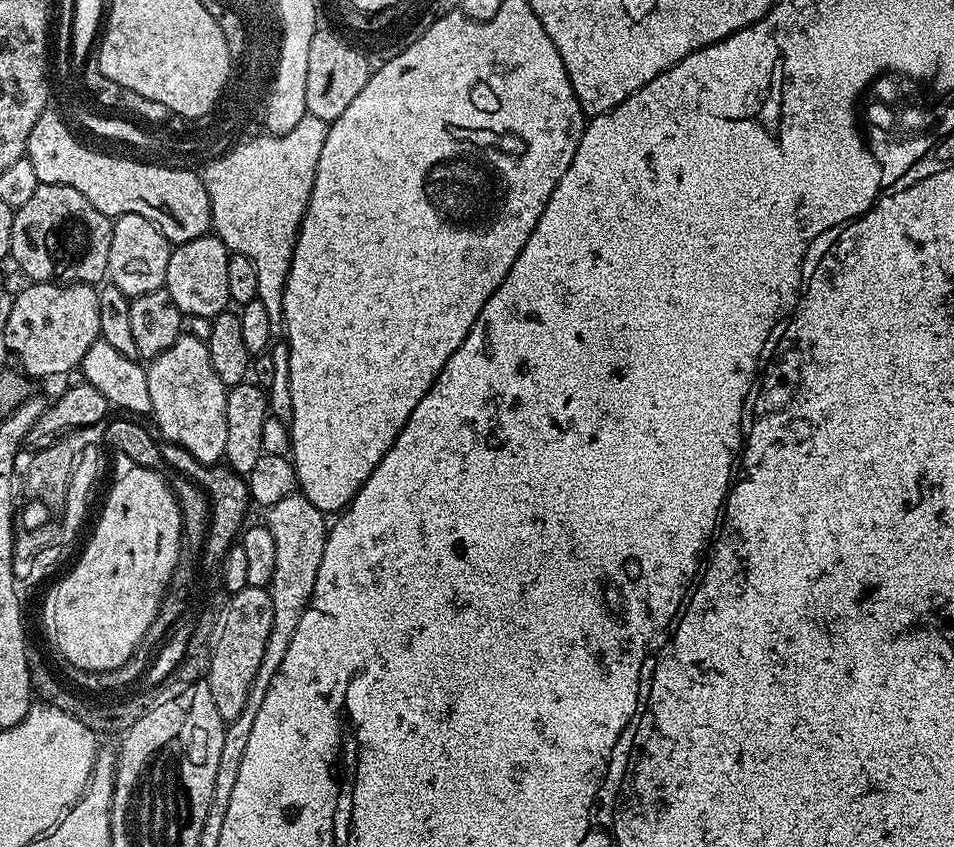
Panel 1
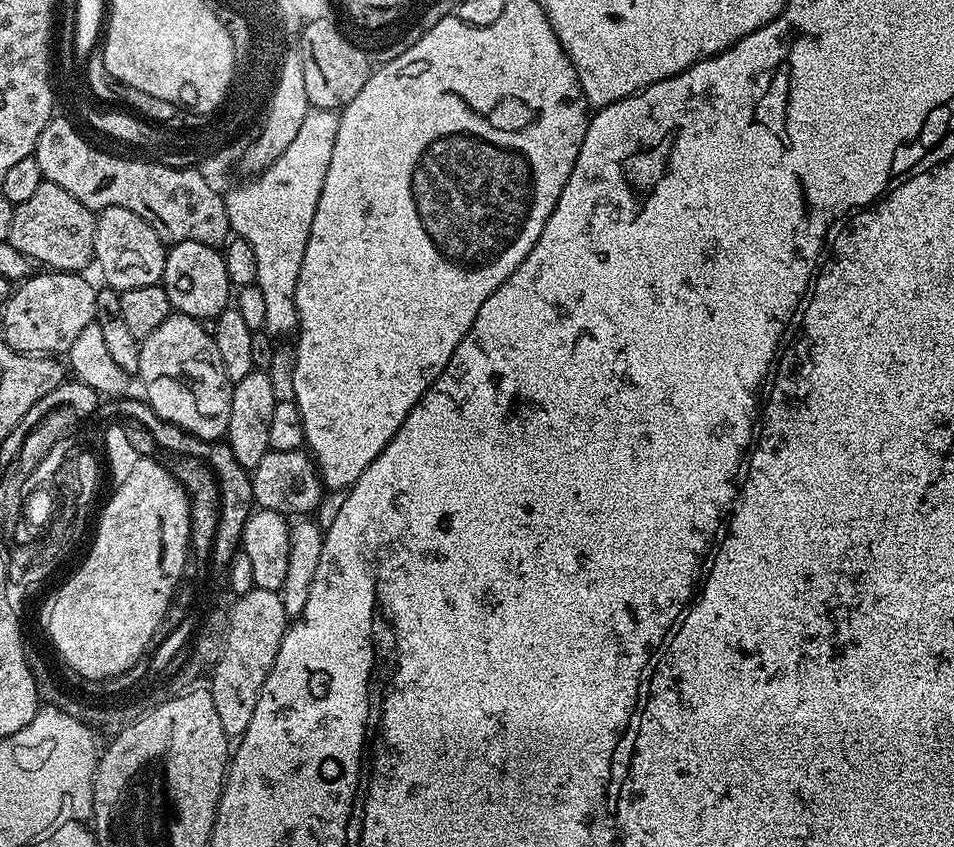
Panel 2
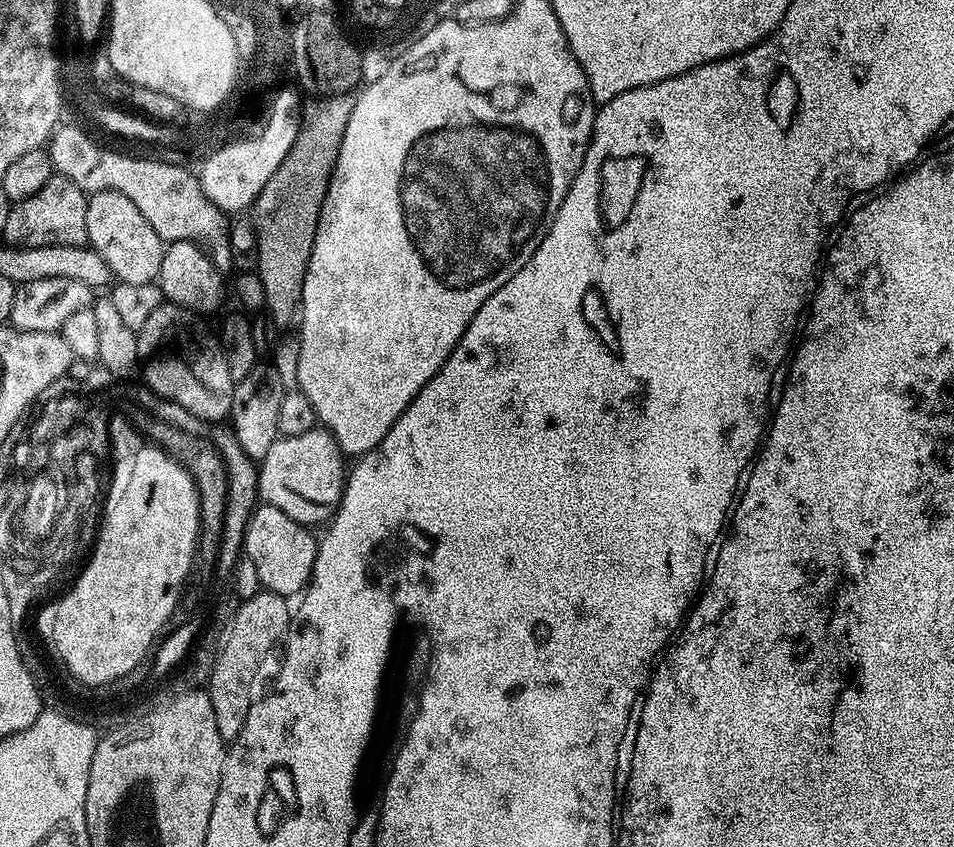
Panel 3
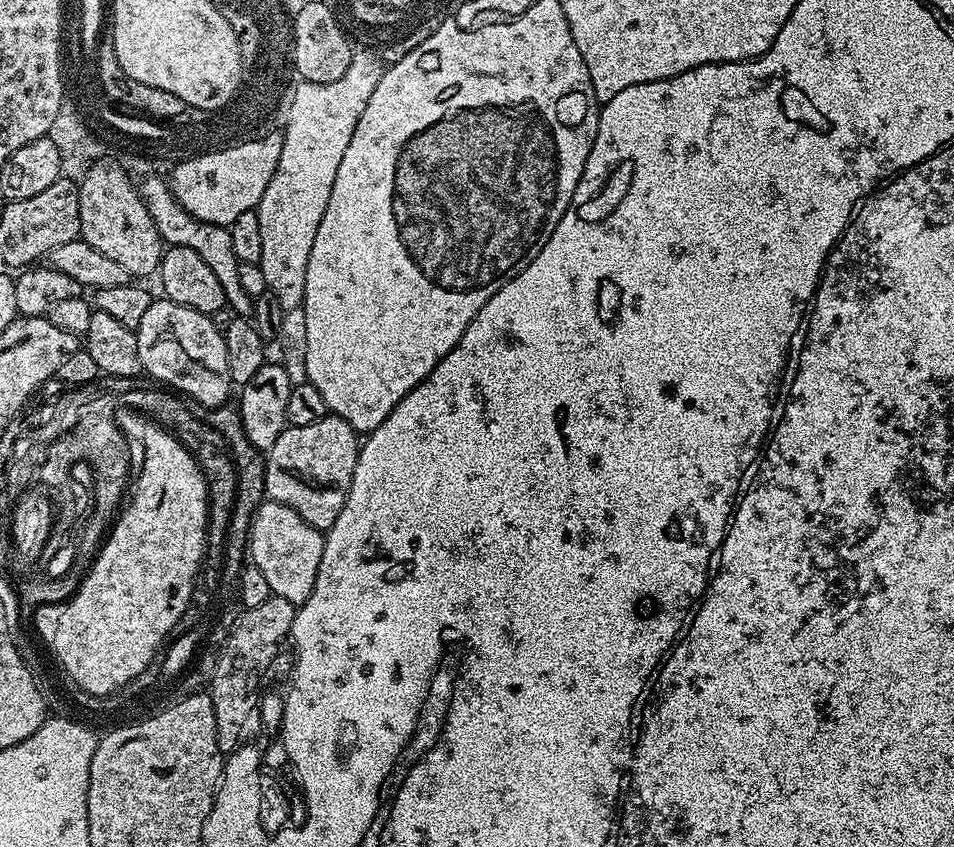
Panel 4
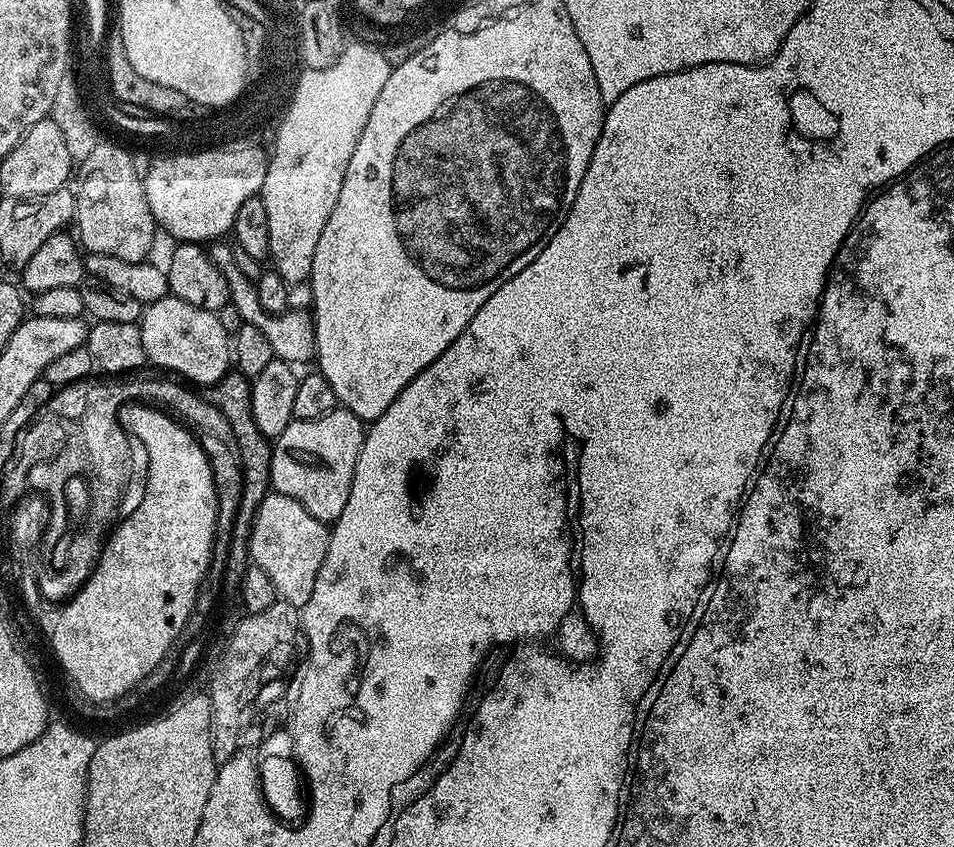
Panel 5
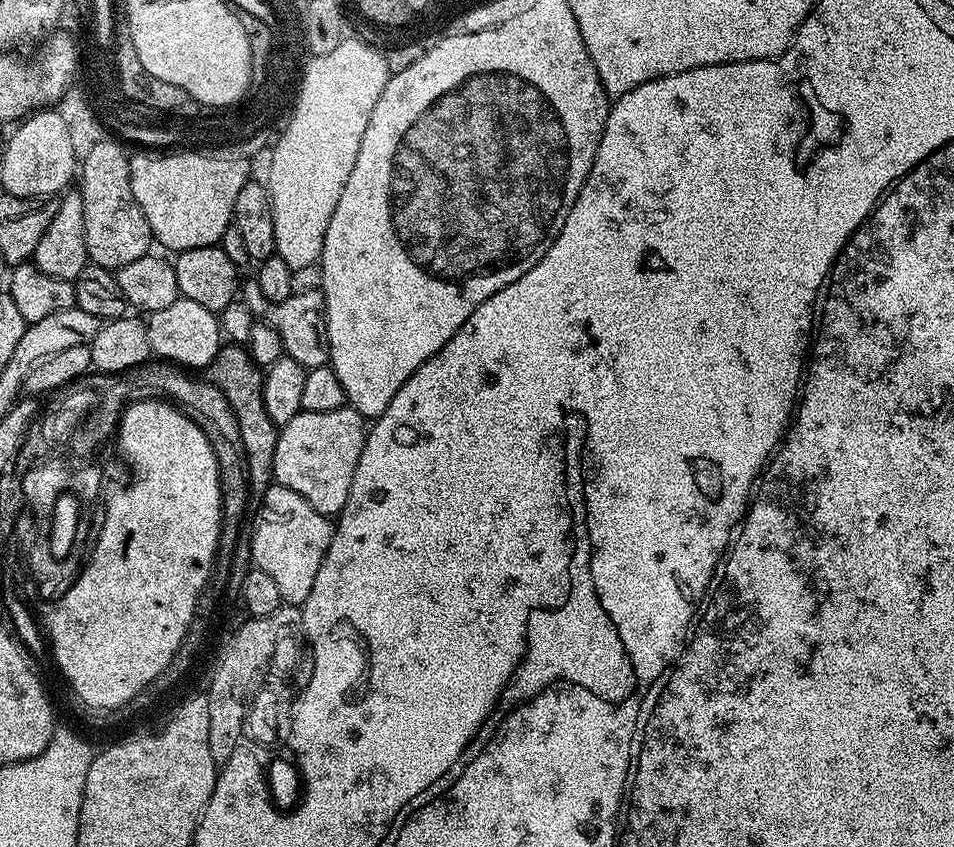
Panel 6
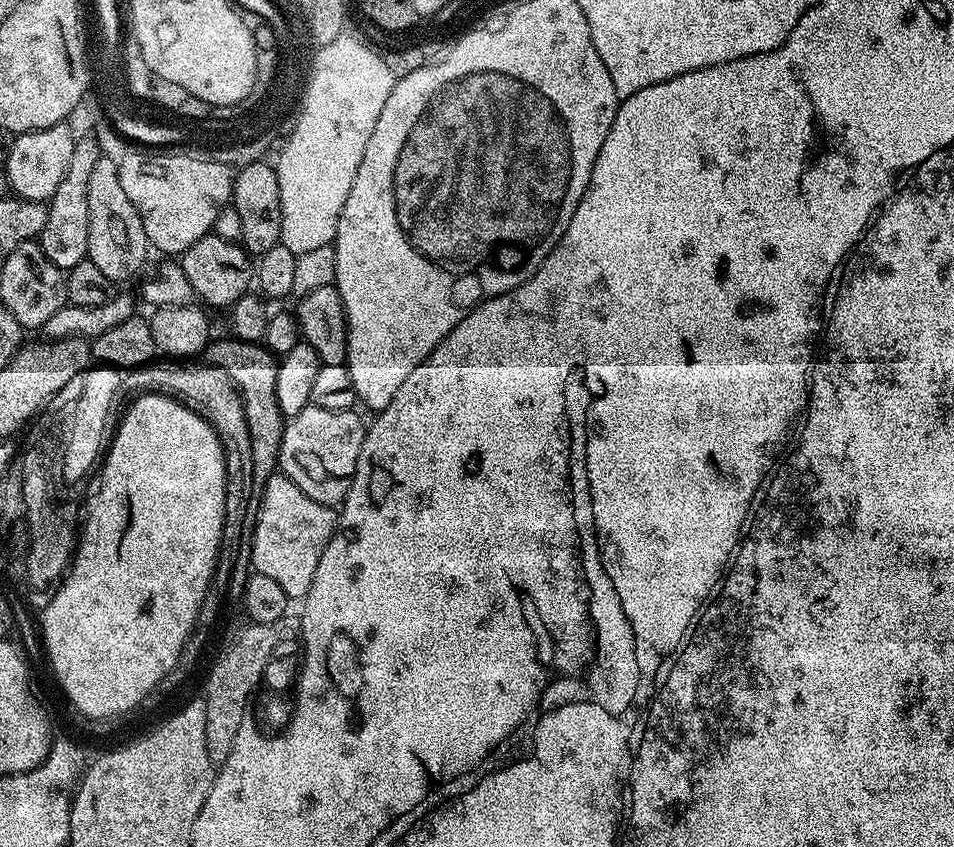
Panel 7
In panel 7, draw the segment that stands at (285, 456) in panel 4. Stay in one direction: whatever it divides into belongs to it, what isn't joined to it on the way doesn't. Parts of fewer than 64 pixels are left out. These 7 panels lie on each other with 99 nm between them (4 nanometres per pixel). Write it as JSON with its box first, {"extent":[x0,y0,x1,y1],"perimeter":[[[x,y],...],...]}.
{"extent":[279,406,366,506],"perimeter":[[[309,406],[285,423],[279,471],[289,476],[302,494],[310,494],[314,502],[340,506],[348,496],[366,431],[365,421],[360,421],[358,413],[356,410],[343,412]]]}

